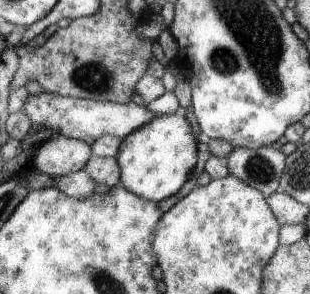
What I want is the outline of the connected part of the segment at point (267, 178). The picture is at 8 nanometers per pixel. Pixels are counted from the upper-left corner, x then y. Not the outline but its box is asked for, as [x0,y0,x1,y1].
[227,147,285,197]

